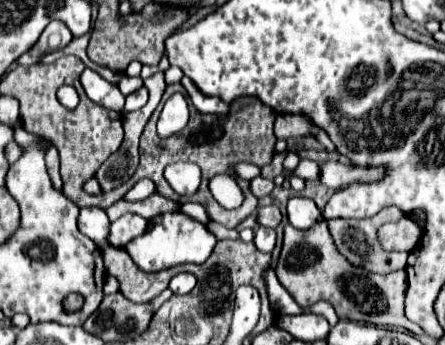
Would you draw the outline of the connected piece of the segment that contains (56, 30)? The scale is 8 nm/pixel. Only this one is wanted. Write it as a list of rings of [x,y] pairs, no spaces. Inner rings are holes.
[[[61,21],[49,23],[49,27],[45,27],[41,39],[25,55],[21,55],[21,59],[17,59],[17,63],[19,65],[33,65],[43,55],[47,55],[51,51],[57,51],[57,49],[63,49],[71,39],[73,39],[71,31]]]

